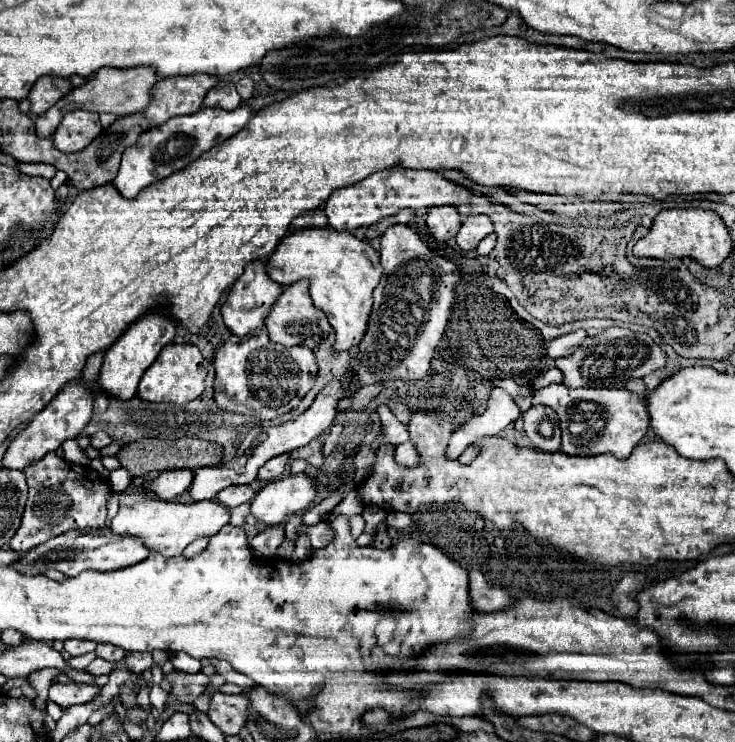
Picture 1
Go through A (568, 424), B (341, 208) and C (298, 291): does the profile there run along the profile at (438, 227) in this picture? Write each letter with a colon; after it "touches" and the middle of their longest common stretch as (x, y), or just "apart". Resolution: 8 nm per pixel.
A: apart
B: touches (442, 205)
C: apart

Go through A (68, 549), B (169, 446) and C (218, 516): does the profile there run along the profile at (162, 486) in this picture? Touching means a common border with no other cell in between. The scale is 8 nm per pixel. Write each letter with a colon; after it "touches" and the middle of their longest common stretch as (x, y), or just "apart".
A: apart
B: touches (177, 469)
C: touches (165, 499)

